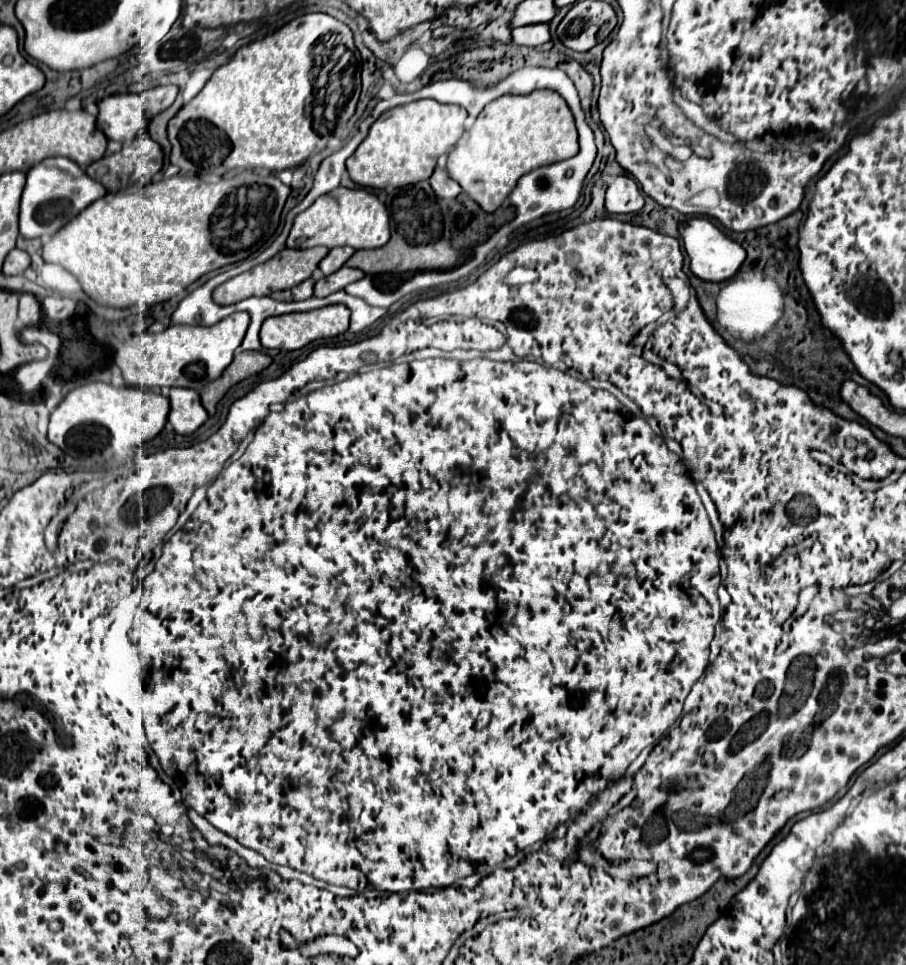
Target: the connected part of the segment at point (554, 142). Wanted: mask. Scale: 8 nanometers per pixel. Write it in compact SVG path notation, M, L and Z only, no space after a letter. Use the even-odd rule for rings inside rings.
M553 91L503 95L479 113L465 139L451 149L447 171L483 211L493 213L525 173L535 167L571 159L577 153L577 129L563 97Z

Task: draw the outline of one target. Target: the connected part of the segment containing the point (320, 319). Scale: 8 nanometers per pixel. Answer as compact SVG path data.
M327 305L315 311L305 311L305 313L289 313L289 315L277 315L265 319L261 327L261 345L267 349L301 349L307 343L323 337L335 337L345 333L349 327L349 309L345 305Z

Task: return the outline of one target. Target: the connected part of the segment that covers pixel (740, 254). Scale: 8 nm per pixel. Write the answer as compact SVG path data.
M693 217L693 219L687 219L685 223L681 223L677 229L683 239L685 251L691 259L691 271L703 281L727 281L737 273L737 269L745 261L745 249L739 243L735 243L733 239L729 239L721 229L717 229L707 219Z

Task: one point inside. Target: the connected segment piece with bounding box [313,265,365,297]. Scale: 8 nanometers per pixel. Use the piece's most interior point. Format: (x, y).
(345, 275)

